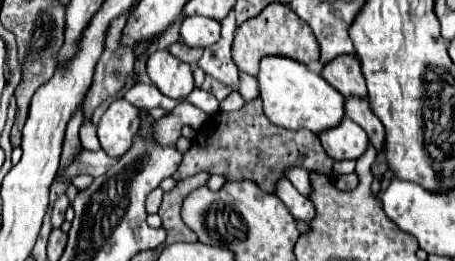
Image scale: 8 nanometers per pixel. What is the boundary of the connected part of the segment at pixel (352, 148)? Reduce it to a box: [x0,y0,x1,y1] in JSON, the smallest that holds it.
[320,117,368,161]

